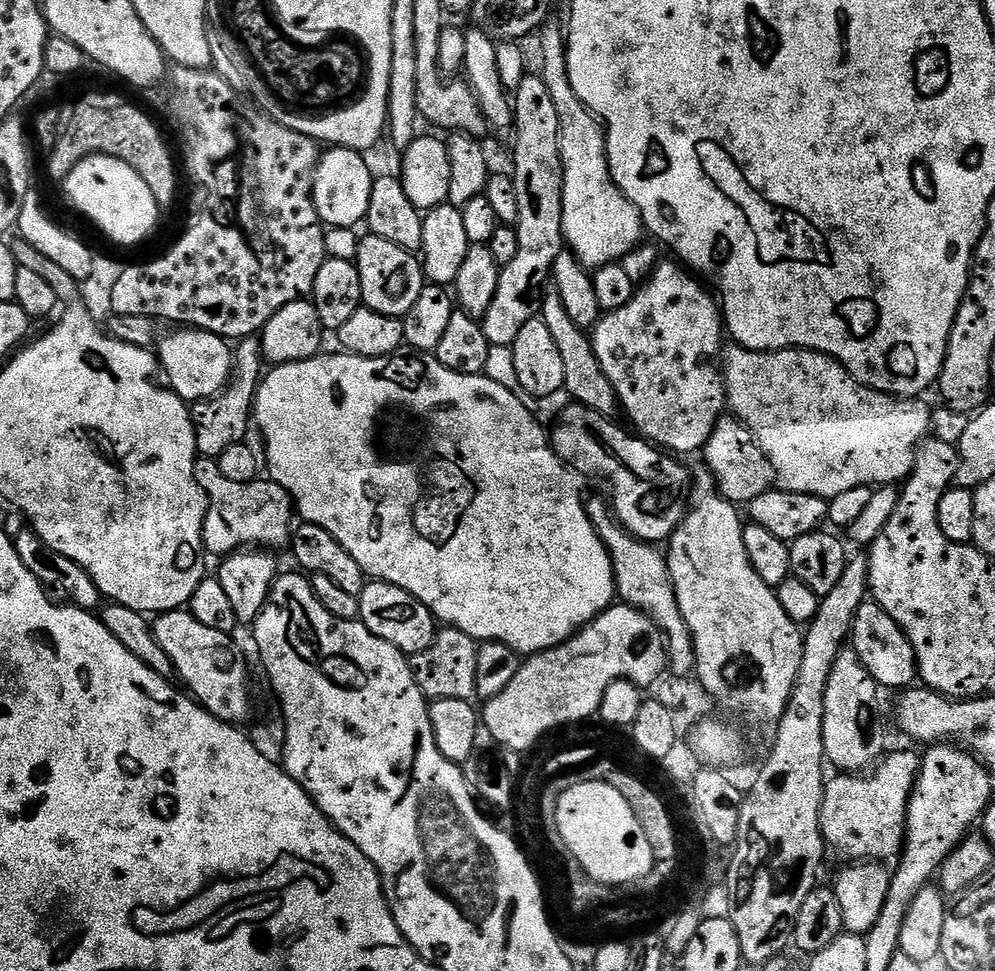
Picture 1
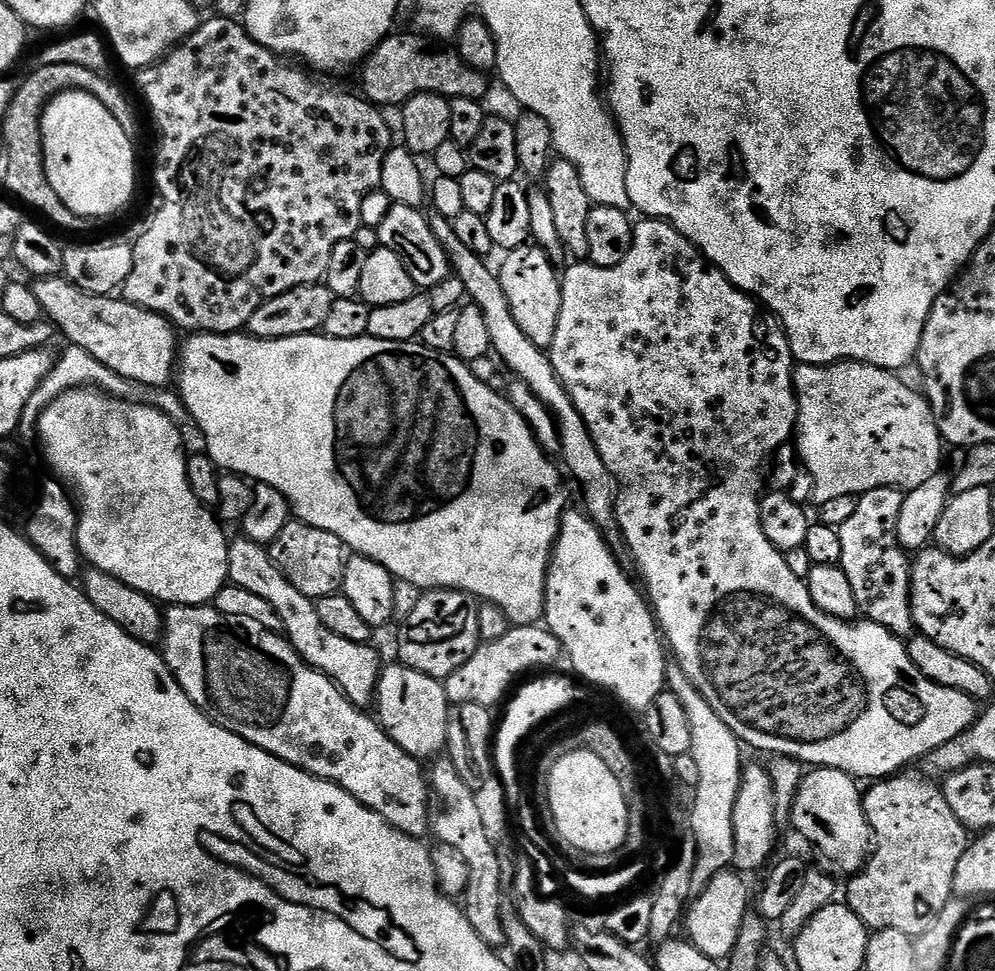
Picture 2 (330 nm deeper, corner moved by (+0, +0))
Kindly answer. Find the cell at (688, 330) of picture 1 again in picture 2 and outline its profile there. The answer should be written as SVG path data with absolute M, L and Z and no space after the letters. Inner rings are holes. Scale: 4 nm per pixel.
M644 218L641 221L641 224L639 221L632 229L632 249L630 254L626 254L626 258L622 258L622 262L618 262L618 266L603 268L591 262L572 262L572 265L569 263L563 269L562 283L560 285L562 290L562 310L558 314L558 331L554 334L550 355L552 357L552 365L562 382L562 386L566 386L566 390L578 410L578 414L582 414L582 422L586 422L586 426L590 430L590 438L594 438L594 446L598 446L598 454L602 454L602 462L606 462L606 470L610 470L610 474L616 479L618 485L616 523L620 525L620 532L624 535L627 551L629 553L632 551L632 560L636 563L636 568L640 571L641 578L644 579L645 585L643 584L643 587L646 589L647 599L650 601L650 607L658 621L658 627L663 639L666 641L671 655L672 652L676 655L673 656L675 663L679 664L681 670L686 674L686 678L690 678L690 682L700 691L702 698L714 708L718 718L722 718L722 722L726 722L726 726L730 726L730 730L738 737L741 745L748 747L749 744L750 747L757 748L760 752L773 752L771 755L776 758L799 760L801 765L804 766L837 768L860 782L865 782L864 780L868 780L867 782L879 782L885 778L891 778L901 770L907 769L904 768L907 764L912 764L915 760L923 761L935 748L950 742L954 738L958 738L967 728L972 727L978 719L977 701L971 700L966 694L962 694L958 690L950 690L930 682L930 678L923 676L914 666L914 662L910 662L905 641L901 637L895 636L893 632L887 632L882 626L871 622L860 624L861 622L839 620L822 610L818 610L818 606L814 606L814 598L810 598L810 590L807 583L800 580L790 570L785 553L776 549L770 542L770 538L766 538L766 534L762 530L762 518L760 517L760 502L766 492L765 468L769 463L770 457L784 444L789 443L796 431L796 388L792 384L794 361L792 359L792 351L788 345L788 338L783 331L775 330L776 332L769 334L768 340L763 340L760 337L760 324L756 321L757 301L749 296L747 292L741 292L739 288L733 286L714 265L708 262L707 258L704 257L704 253L698 251L674 225L669 224L666 220L657 220L655 218Z

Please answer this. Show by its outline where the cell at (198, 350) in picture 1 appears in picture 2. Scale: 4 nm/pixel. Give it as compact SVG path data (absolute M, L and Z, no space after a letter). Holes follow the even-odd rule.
M63 275L37 279L32 284L32 289L38 297L39 304L42 305L44 316L56 325L57 333L61 337L65 336L71 347L86 350L86 354L98 358L102 366L110 366L110 370L122 374L122 378L132 381L137 386L145 384L148 390L164 390L171 385L168 384L171 380L173 383L174 373L178 368L178 340L176 344L178 332L172 321L145 308L127 304L123 298L117 298L115 295L90 294L71 284Z

